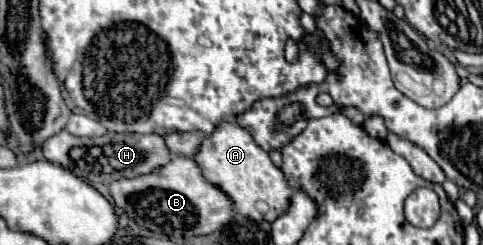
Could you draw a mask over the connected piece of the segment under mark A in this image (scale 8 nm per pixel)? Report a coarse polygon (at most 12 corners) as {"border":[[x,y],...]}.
{"border":[[235,122],[193,160],[235,212],[273,222],[295,190]]}

